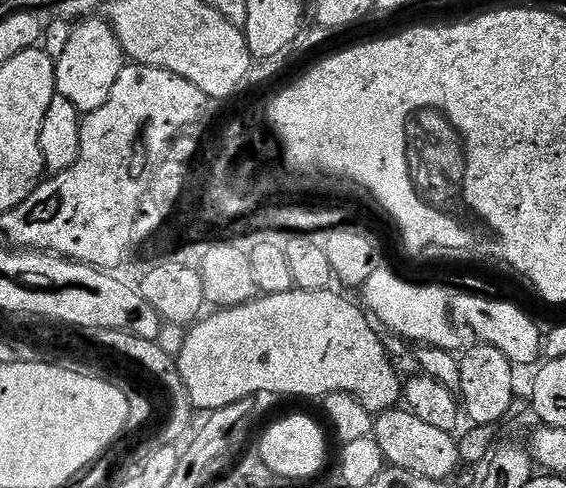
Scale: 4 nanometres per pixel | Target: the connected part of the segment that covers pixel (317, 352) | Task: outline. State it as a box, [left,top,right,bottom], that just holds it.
[176,289,403,413]

